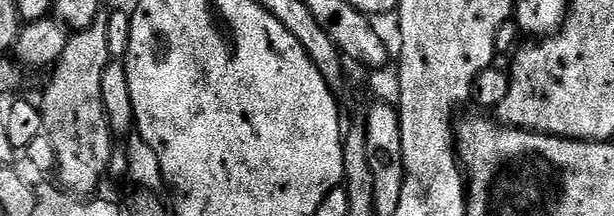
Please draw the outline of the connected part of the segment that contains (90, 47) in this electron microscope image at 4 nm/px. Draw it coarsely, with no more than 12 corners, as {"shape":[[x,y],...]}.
{"shape":[[107,20],[68,37],[43,90],[58,185],[87,196],[113,147]]}

